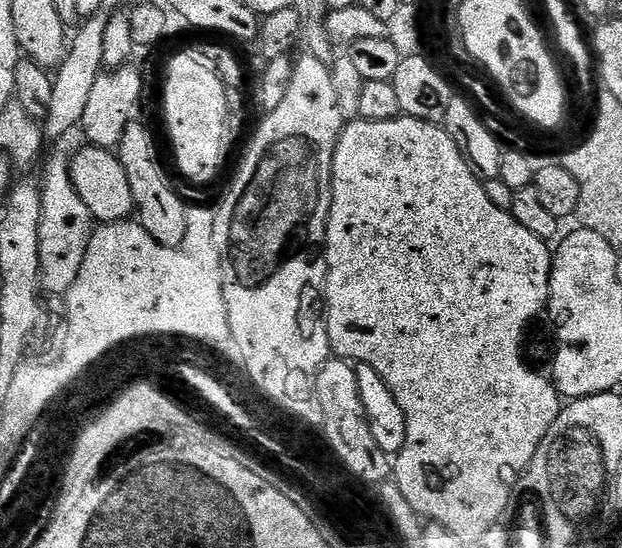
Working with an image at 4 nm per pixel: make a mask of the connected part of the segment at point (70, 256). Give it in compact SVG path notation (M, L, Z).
M64 157L54 158L46 170L46 182L42 187L42 215L40 216L40 286L50 294L64 296L72 288L80 264L84 264L84 252L88 252L91 231L82 222L74 222L78 217L88 215L88 204L80 200L80 192L72 182L70 163Z

